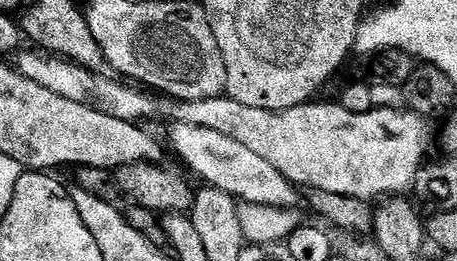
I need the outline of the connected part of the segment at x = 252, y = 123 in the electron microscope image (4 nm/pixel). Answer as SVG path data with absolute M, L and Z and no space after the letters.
M44 51L23 52L16 54L16 69L31 79L31 83L39 83L39 87L63 95L63 99L95 105L107 115L115 115L115 119L124 121L149 123L145 121L161 116L165 123L191 123L191 127L219 131L219 135L227 135L227 139L236 139L243 143L243 147L255 151L255 155L271 163L275 171L305 191L332 191L334 195L351 195L351 199L370 203L408 194L416 186L417 174L430 156L429 148L435 145L435 129L433 133L429 126L432 124L405 107L375 107L366 113L352 113L340 103L310 103L271 111L235 103L227 95L198 101L175 101L121 79L100 77L64 57Z

